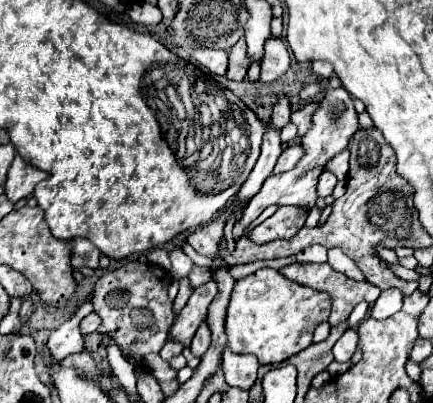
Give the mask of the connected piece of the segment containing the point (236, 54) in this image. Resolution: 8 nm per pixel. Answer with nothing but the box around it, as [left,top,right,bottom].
[227,38,249,82]

